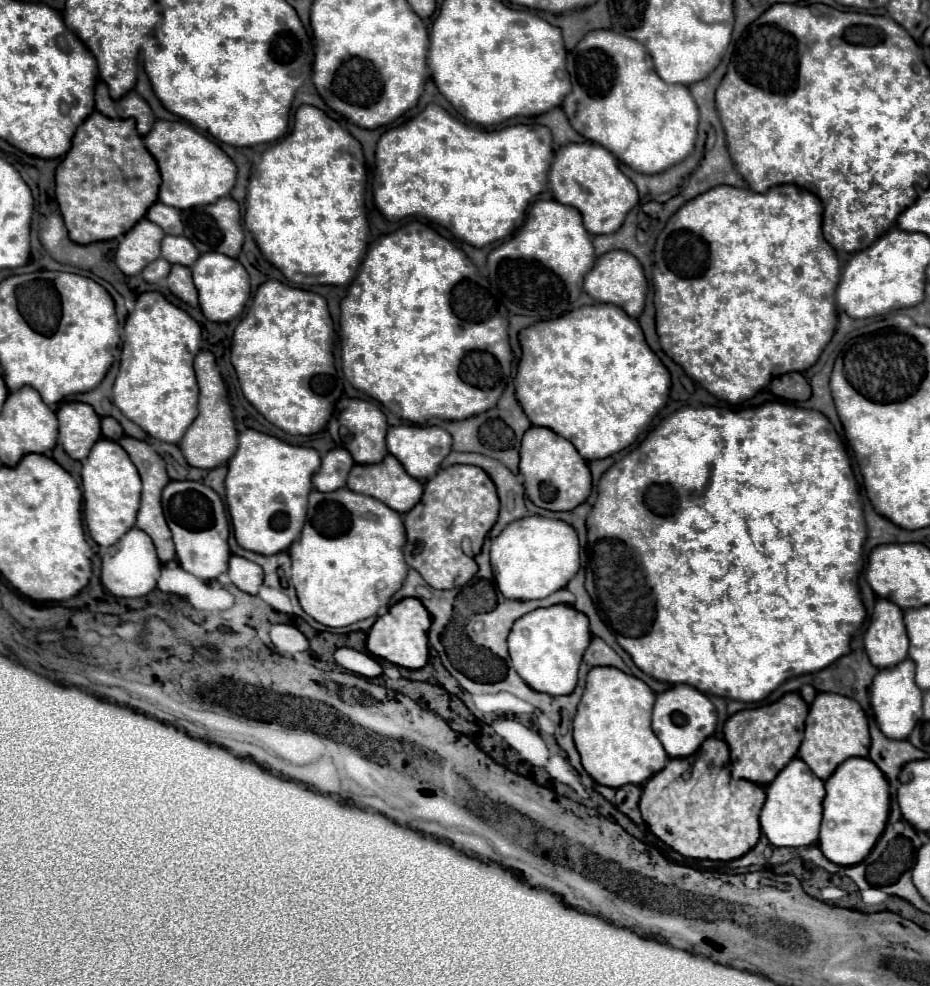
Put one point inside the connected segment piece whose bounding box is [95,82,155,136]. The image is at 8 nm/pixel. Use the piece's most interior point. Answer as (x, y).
(132, 106)

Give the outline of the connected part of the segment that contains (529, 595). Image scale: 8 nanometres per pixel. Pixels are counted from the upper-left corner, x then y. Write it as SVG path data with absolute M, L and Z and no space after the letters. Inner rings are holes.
M543 516L511 522L491 544L491 568L499 592L509 600L539 600L567 586L579 570L579 540L573 526Z

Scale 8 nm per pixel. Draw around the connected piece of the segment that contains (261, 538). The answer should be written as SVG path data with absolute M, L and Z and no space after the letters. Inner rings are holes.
M257 430L239 434L239 448L229 460L225 488L227 508L241 548L257 554L279 554L299 538L307 514L307 496L313 490L311 476L319 470L319 464L319 454L313 448L291 446Z

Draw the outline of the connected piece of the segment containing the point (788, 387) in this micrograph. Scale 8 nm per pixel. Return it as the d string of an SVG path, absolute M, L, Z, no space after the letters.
M791 372L775 378L771 382L771 392L777 398L789 402L805 402L811 398L811 386L801 372Z

